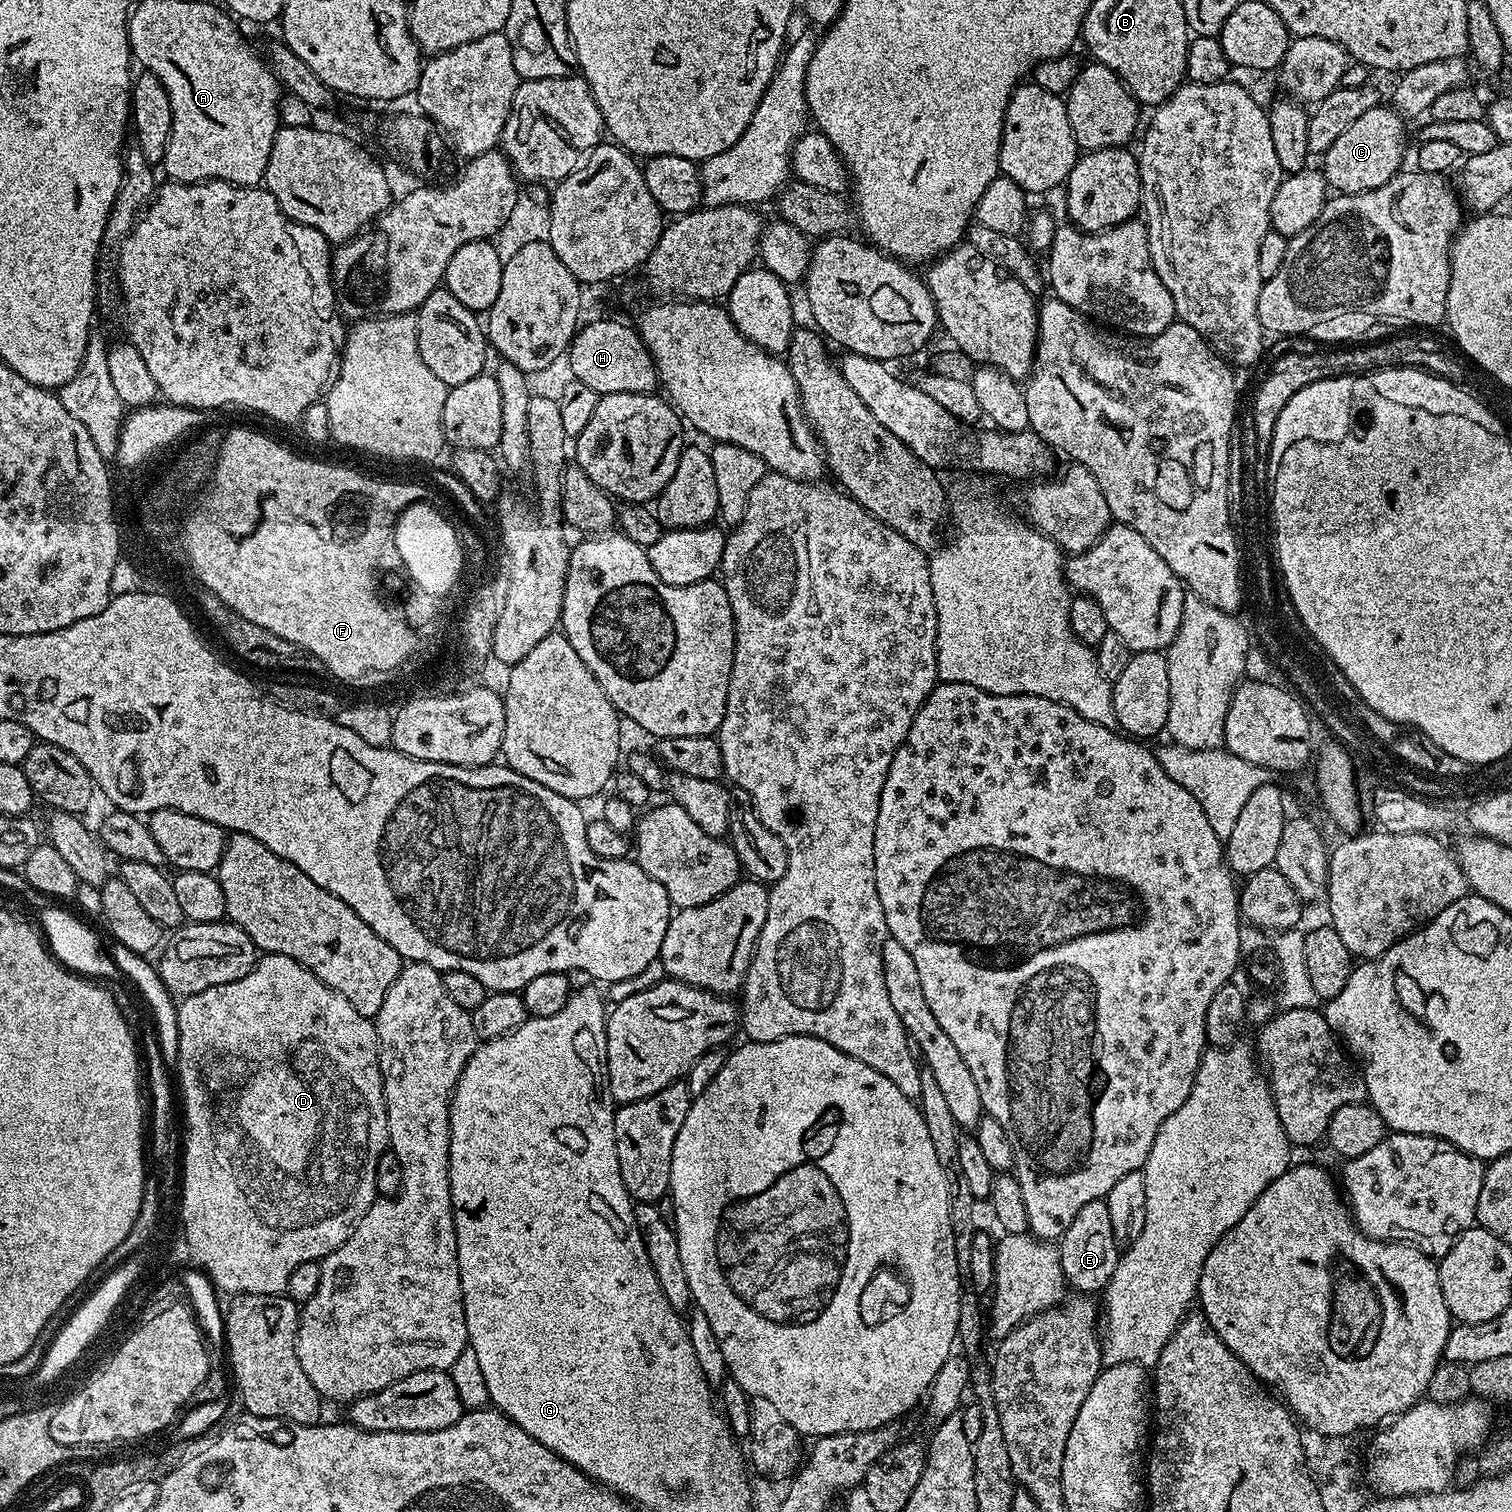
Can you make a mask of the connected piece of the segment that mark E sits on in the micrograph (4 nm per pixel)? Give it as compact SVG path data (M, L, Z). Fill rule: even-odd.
M1107 1199L1086 1202L1086 1206L1074 1214L1074 1222L1070 1222L1060 1237L1058 1247L1058 1266L1064 1272L1067 1287L1080 1294L1103 1293L1118 1266L1122 1251L1114 1234L1114 1225L1110 1223Z

